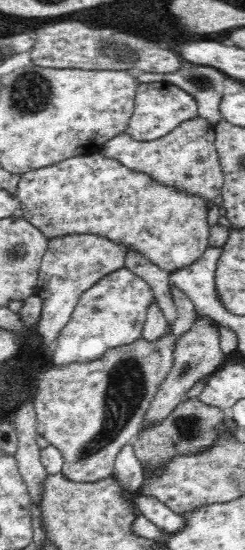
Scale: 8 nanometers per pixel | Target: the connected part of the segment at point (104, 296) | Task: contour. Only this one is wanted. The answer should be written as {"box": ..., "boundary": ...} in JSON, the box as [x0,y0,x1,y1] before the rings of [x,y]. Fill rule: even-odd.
{"box":[50,267,157,367],"boundary":[[[122,267],[101,278],[93,287],[81,294],[70,320],[60,331],[50,352],[52,367],[66,366],[72,363],[89,363],[103,358],[105,353],[111,349],[133,345],[134,341],[142,338],[147,310],[153,304],[157,304],[153,288],[130,269]]]}

